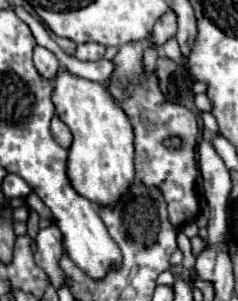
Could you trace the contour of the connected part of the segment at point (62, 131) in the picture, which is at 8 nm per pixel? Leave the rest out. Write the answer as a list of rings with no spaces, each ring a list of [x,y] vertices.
[[[57,115],[51,119],[51,135],[53,135],[53,139],[55,139],[63,149],[69,149],[69,147],[71,147],[73,135],[71,135],[69,127],[67,127]]]

